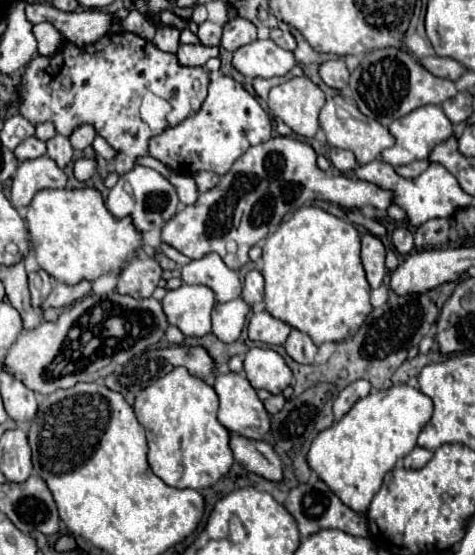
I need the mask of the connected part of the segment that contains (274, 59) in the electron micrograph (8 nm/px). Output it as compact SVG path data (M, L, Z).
M270 39L266 41L252 41L244 47L238 47L232 57L232 65L244 75L244 77L282 77L286 75L294 65L292 51L286 51L278 45L274 45Z

